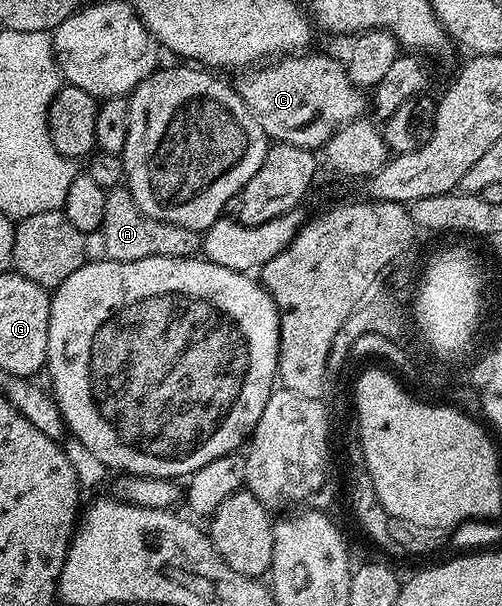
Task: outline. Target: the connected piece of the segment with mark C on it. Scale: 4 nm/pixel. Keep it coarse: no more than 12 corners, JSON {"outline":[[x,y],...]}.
{"outline":[[291,53],[238,96],[267,140],[325,148],[368,99],[345,62]]}

